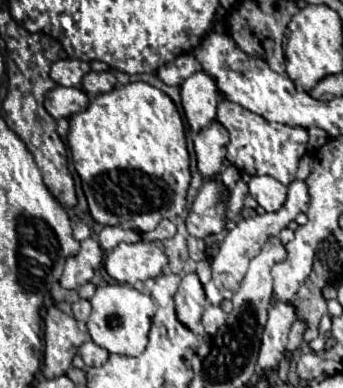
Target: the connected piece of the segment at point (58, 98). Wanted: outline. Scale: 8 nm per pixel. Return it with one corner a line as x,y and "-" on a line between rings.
57,86
45,96
47,112
57,118
71,118
73,114
89,106
89,94
83,88
65,88

